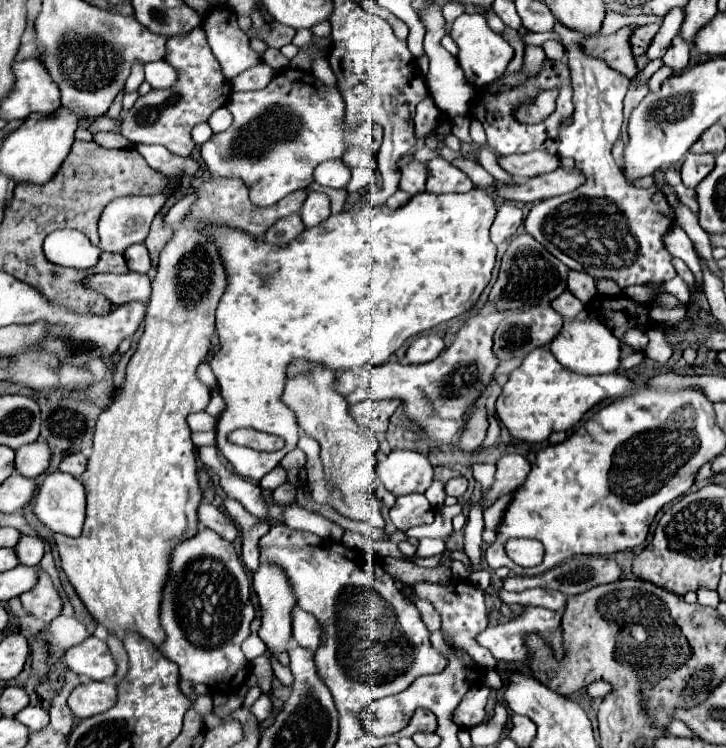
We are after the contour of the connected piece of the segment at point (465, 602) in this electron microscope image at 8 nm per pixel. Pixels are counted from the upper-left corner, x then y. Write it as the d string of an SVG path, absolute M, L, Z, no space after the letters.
M451 580L449 584L415 584L413 586L415 592L423 598L429 598L429 602L437 608L437 612L441 614L441 620L443 620L443 634L451 634L453 640L477 662L487 668L487 670L493 670L497 660L491 656L491 652L487 648L483 648L479 642L477 642L477 634L483 632L487 628L487 608L485 608L485 598L483 598L483 590L479 590L477 586L473 586L469 580Z

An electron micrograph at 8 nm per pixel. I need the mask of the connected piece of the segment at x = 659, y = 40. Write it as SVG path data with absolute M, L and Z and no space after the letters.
M673 8L673 10L663 18L663 24L661 24L655 40L653 40L653 44L649 46L649 50L647 50L647 56L649 56L651 60L653 60L653 58L661 58L661 56L667 52L671 40L673 40L673 38L679 34L679 30L681 30L683 18L685 18L683 8Z

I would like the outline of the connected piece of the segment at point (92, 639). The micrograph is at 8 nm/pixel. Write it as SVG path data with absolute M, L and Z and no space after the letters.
M89 636L81 644L73 646L65 656L63 662L69 670L79 676L87 676L91 680L111 680L115 676L115 660L103 640L97 636Z

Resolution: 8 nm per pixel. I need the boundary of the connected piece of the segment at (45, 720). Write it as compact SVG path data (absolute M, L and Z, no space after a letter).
M27 706L27 708L23 708L15 718L17 718L21 724L25 724L31 732L41 730L41 728L45 728L45 726L49 724L49 714L47 714L47 710L39 708L39 706Z

